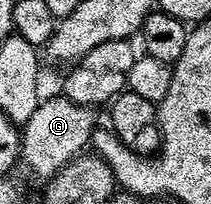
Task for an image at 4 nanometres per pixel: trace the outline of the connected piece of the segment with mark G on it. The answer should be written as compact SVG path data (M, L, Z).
M55 94L51 100L43 99L32 110L32 118L21 125L22 154L21 163L34 176L49 178L56 175L69 160L83 151L82 147L90 144L90 135L94 133L96 121L95 109L85 108L72 102L67 96Z

